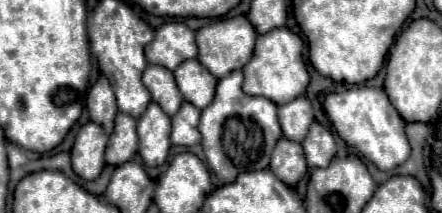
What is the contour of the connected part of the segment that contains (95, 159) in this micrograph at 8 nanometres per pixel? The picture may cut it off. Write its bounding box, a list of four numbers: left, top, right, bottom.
[71,121,107,181]

